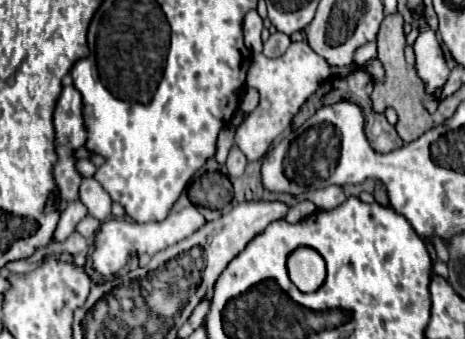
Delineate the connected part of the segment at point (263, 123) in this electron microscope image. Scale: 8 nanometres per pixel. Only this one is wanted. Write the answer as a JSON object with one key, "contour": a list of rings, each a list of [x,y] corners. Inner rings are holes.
{"contour":[[[292,42],[290,48],[280,58],[266,58],[264,54],[256,56],[248,68],[246,86],[252,86],[260,92],[260,104],[248,118],[236,128],[234,144],[246,154],[248,160],[258,160],[268,150],[270,142],[290,128],[292,118],[300,106],[316,92],[316,88],[330,76],[330,66],[320,58],[306,42]]]}

